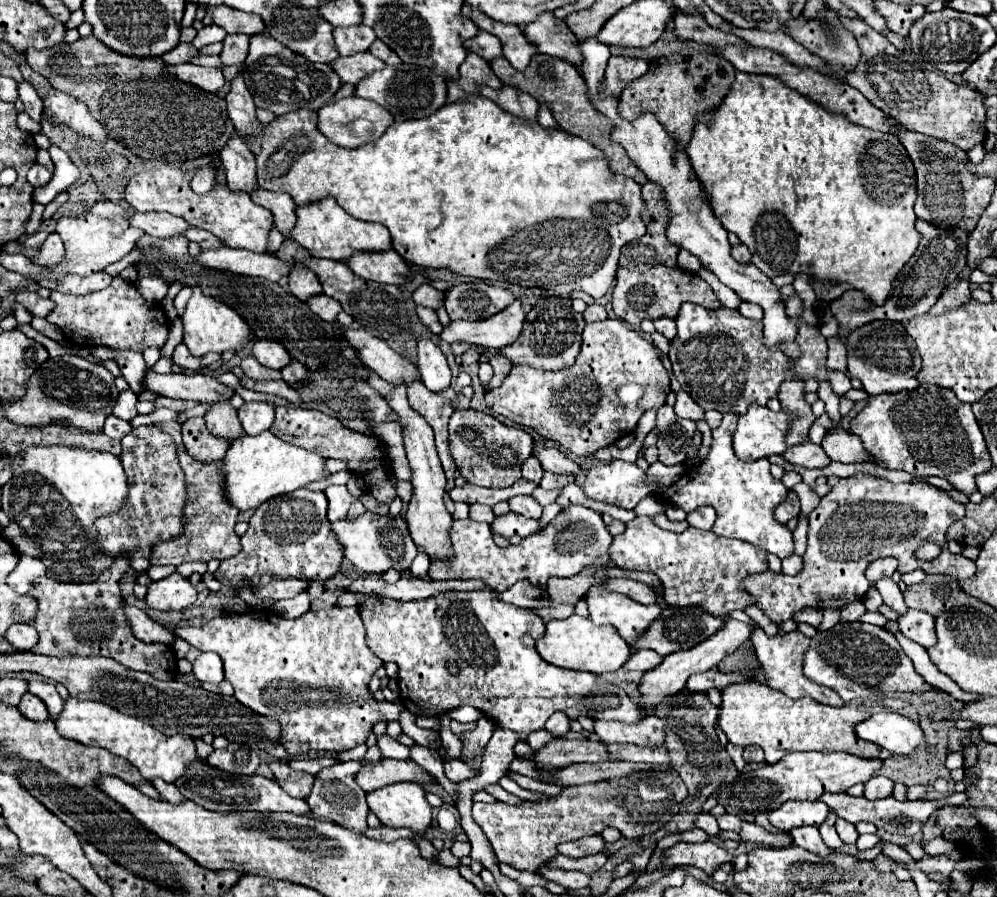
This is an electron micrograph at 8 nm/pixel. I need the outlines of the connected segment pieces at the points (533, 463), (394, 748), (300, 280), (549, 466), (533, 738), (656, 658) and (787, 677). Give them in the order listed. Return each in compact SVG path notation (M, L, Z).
M531 456L531 458L523 464L521 470L523 470L523 478L529 480L529 482L539 484L541 478L543 478L543 468L541 468L541 464L539 464L539 460L537 460L535 456Z
M385 734L383 738L377 738L377 745L383 756L391 756L391 758L409 758L409 747L400 744L393 738L389 738L388 734Z
M299 268L299 270L289 274L289 290L303 302L307 302L309 298L313 298L313 296L323 292L323 288L321 288L319 280L315 278L315 274L307 272L303 268Z
M543 448L535 456L541 460L543 468L549 470L549 472L553 472L553 474L569 474L569 476L577 478L583 472L577 462L573 462L569 456L565 456L557 448Z
M537 730L537 732L531 732L531 734L529 734L527 742L529 742L529 746L531 746L533 750L539 750L539 748L543 748L547 742L551 742L551 734L549 734L547 730Z
M639 650L637 654L633 654L633 656L625 662L623 668L627 668L627 670L641 670L641 672L647 672L647 670L659 666L661 660L663 660L663 656L659 656L659 654L653 652L653 650Z
M755 626L755 632L751 632L751 640L757 652L757 658L761 662L761 668L767 676L767 684L775 690L781 690L783 694L791 696L791 698L803 698L803 696L811 696L813 700L827 704L827 706L843 706L845 702L837 696L837 692L833 692L831 688L823 688L819 684L815 684L813 680L807 680L807 676L803 674L803 652L807 650L807 644L811 642L807 636L803 636L799 630L789 632L785 636L773 636L767 638L765 632Z

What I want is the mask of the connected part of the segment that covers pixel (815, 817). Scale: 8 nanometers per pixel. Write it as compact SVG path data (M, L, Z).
M789 800L787 804L781 804L779 808L769 812L769 822L783 832L789 832L791 828L799 826L821 826L821 822L827 818L829 806L823 802L801 802L801 800Z

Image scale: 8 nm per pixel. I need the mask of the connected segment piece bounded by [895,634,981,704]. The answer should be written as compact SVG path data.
M897 634L895 638L897 638L897 642L901 644L903 652L913 660L915 670L917 670L917 672L927 680L927 684L931 684L933 688L939 688L939 690L943 690L943 692L951 694L955 700L959 700L959 702L963 702L963 704L969 704L969 702L981 700L981 696L979 696L979 694L963 692L963 690L961 690L961 688L959 688L959 686L949 678L949 676L945 676L943 672L939 672L939 670L931 664L929 654L927 654L927 650L925 650L925 648L921 648L919 644L915 644L915 642L907 640L903 634Z

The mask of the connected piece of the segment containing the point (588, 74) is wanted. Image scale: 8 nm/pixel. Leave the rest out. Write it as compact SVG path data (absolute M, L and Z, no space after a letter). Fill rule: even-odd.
M589 38L589 40L581 40L579 42L579 48L583 52L583 66L579 68L587 86L589 86L589 96L591 96L591 102L595 104L595 108L605 114L613 124L615 124L615 130L611 134L611 140L621 144L629 156L629 160L633 160L633 164L645 172L645 176L659 184L661 190L663 190L663 196L665 196L665 204L671 212L669 216L669 226L667 226L667 238L691 252L693 256L699 258L701 266L711 270L725 286L729 286L741 302L753 302L753 304L759 304L763 310L765 310L765 316L763 316L763 340L765 340L765 346L769 348L779 348L781 352L785 352L785 356L789 358L789 366L793 366L793 362L799 358L799 348L797 344L793 342L797 338L797 320L795 318L789 318L785 316L785 304L783 304L783 298L779 294L779 288L759 270L755 268L753 264L739 264L733 260L731 256L731 246L727 242L727 230L719 224L717 218L713 218L711 214L711 208L709 204L703 204L703 188L701 184L691 178L689 174L685 172L675 172L675 144L673 140L667 136L667 132L663 130L663 126L659 124L659 120L653 116L653 114L643 114L639 116L637 120L633 122L627 122L619 116L619 102L615 98L601 98L599 96L599 84L603 80L603 74L605 74L605 66L607 66L607 60L609 60L609 48L601 42L597 42L595 38Z

